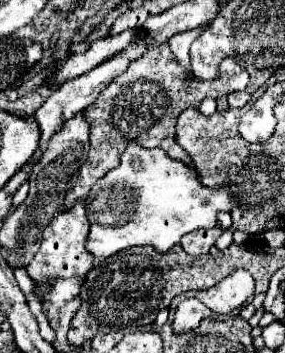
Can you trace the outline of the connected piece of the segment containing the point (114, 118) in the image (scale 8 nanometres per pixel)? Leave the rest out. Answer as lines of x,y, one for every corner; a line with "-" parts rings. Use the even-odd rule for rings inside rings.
169,44
157,46
157,48
149,50
145,56
141,56
139,60
131,62
129,68
123,74
119,74
97,96
97,100
85,110
85,118
87,118
87,122
91,126
89,156
87,156
85,164
79,170
77,182
69,188
69,192
65,196
65,202
63,202
59,212
69,210
69,206
73,206
75,200
87,198
93,184
99,178
103,178
111,168
119,166
121,154
131,142
137,142
137,144
141,144
145,148
163,148
171,158
191,164
189,154
175,142
177,116
185,108
199,106
207,96
219,98
221,94
243,90
247,80
249,80
249,74
233,58
225,58
219,64
215,80
201,82
201,80
193,78
191,82
187,82
187,72
189,70
183,68
177,62
177,58
171,52

